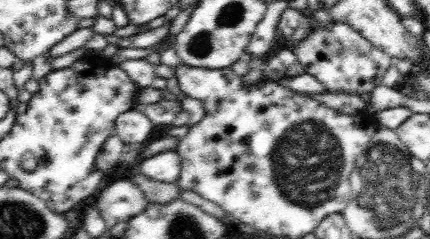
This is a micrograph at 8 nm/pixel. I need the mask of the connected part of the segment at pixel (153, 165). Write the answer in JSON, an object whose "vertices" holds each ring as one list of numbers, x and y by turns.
{"vertices":[[177,151,160,152,150,158,139,160,136,170,152,180,176,183,182,170,181,158]]}

